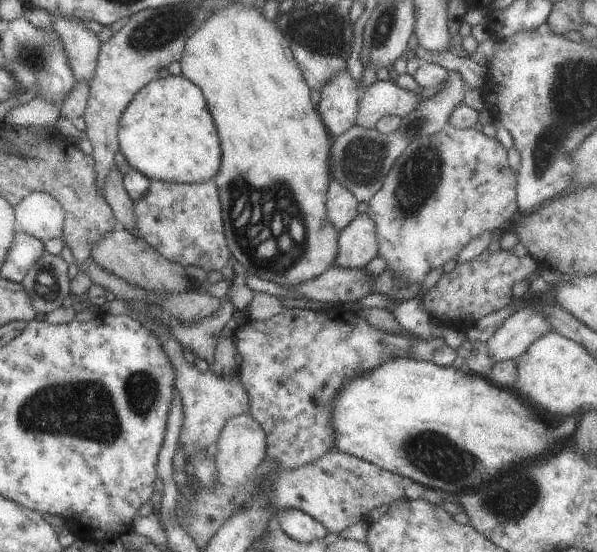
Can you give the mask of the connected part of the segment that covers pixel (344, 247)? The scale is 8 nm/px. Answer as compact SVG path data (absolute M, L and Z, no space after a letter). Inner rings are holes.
M358 214L338 236L338 255L333 266L363 269L378 255L376 225L366 214Z

